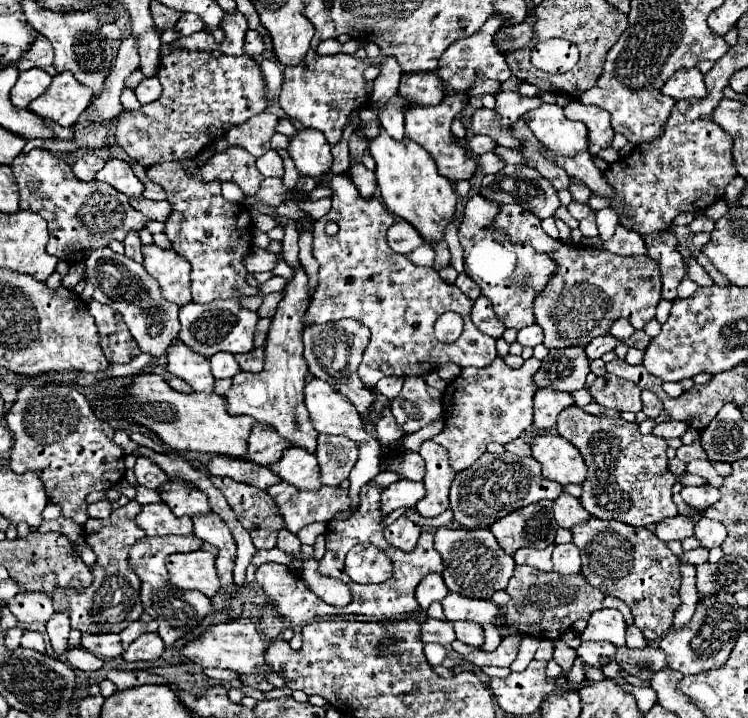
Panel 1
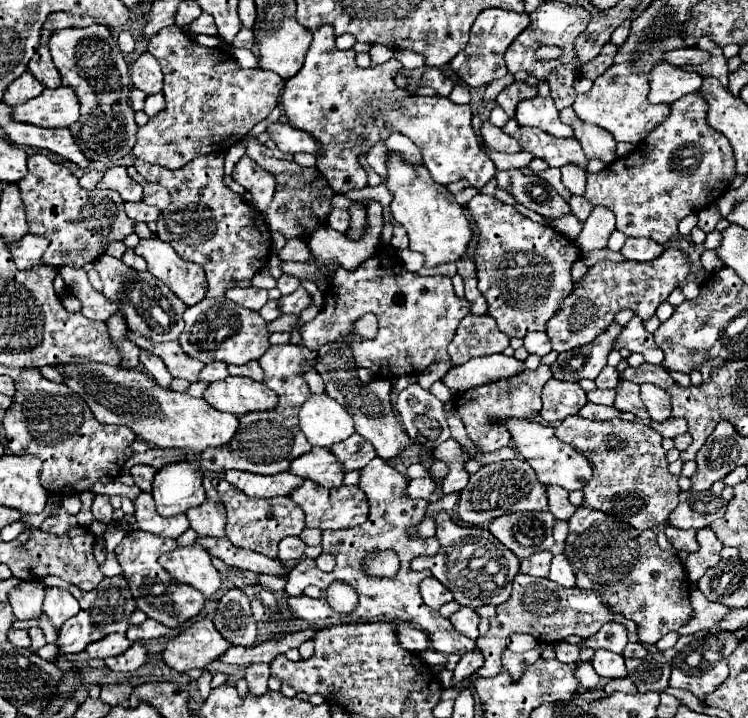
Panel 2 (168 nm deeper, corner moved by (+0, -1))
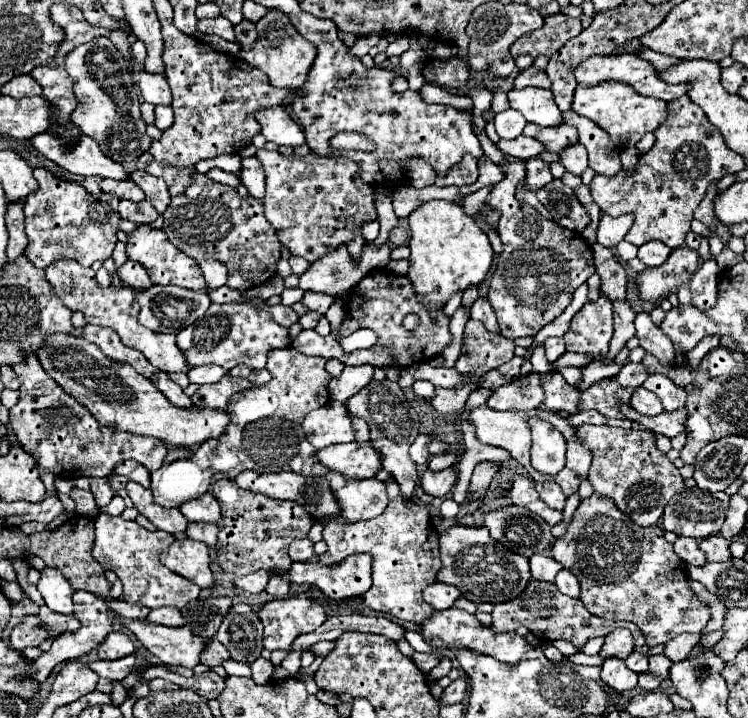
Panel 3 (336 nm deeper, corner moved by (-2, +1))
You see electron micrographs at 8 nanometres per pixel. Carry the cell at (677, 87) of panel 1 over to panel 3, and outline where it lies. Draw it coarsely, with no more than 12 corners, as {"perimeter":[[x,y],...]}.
{"perimeter":[[636,54],[592,56],[574,68],[580,84],[608,80],[672,102],[690,84],[670,86]]}

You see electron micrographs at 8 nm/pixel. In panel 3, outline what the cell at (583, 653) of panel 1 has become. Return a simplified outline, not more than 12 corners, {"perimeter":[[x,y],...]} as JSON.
{"perimeter":[[608,658],[602,664],[602,680],[616,692],[638,686],[638,674],[624,660]]}

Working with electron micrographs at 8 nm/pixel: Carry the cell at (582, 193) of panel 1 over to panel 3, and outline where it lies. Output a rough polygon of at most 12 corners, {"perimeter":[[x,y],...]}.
{"perimeter":[[580,142],[564,148],[560,162],[580,176],[588,168],[586,148]]}

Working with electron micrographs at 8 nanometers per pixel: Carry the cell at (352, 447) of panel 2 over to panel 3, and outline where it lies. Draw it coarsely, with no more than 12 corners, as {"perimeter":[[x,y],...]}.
{"perimeter":[[352,416],[356,442],[370,440],[370,428],[364,420]]}

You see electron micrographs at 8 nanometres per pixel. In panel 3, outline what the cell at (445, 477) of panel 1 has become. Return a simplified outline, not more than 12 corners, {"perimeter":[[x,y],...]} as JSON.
{"perimeter":[[486,528],[440,534],[438,582],[472,602],[506,602],[530,582],[528,558]]}

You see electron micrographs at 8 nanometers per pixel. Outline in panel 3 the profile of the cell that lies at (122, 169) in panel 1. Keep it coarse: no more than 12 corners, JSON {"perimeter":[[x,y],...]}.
{"perimeter":[[100,180],[102,192],[118,200],[142,202],[144,192],[132,180]]}

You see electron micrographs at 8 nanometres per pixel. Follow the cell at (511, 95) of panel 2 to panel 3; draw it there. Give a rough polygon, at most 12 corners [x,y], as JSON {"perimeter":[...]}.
{"perimeter":[[530,66],[514,80],[514,88],[550,88],[544,70]]}

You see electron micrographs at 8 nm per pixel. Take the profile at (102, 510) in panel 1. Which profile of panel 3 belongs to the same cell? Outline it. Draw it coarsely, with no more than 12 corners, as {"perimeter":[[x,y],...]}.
{"perimeter":[[92,478],[90,490],[98,508],[110,504],[114,492],[106,478]]}

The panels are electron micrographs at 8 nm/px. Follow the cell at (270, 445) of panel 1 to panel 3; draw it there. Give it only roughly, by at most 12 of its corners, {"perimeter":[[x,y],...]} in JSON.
{"perimeter":[[270,352],[272,380],[238,392],[222,436],[150,474],[164,508],[214,474],[328,468],[302,432],[326,406],[318,356]]}

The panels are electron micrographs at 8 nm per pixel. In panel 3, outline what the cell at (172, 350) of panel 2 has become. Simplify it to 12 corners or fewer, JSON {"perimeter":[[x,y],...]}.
{"perimeter":[[76,260],[46,266],[46,280],[88,324],[112,328],[162,372],[188,372],[174,334],[138,322],[128,288],[102,288]]}

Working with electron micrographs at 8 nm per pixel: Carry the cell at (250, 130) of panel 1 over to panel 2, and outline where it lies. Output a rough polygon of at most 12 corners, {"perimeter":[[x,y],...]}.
{"perimeter":[[246,136],[246,156],[276,176],[268,228],[308,238],[334,190],[318,168],[284,168]]}

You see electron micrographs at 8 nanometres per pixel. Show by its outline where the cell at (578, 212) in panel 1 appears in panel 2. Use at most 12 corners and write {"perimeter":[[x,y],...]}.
{"perimeter":[[582,196],[568,200],[570,210],[584,222],[592,204]]}

